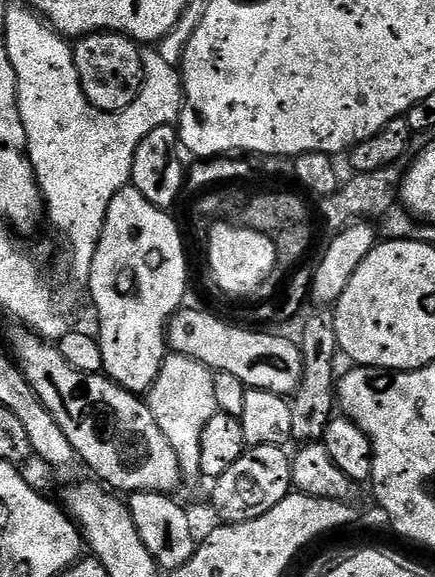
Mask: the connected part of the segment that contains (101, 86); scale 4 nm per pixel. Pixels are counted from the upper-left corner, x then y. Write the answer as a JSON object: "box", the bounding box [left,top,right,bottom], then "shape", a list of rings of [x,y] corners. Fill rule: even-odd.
{"box":[73,32,144,112],"shape":[[[92,32],[81,37],[73,49],[76,74],[92,106],[102,112],[119,112],[124,110],[124,106],[132,106],[132,102],[136,102],[136,94],[140,94],[142,89],[144,66],[143,49],[135,41],[120,32]]]}

